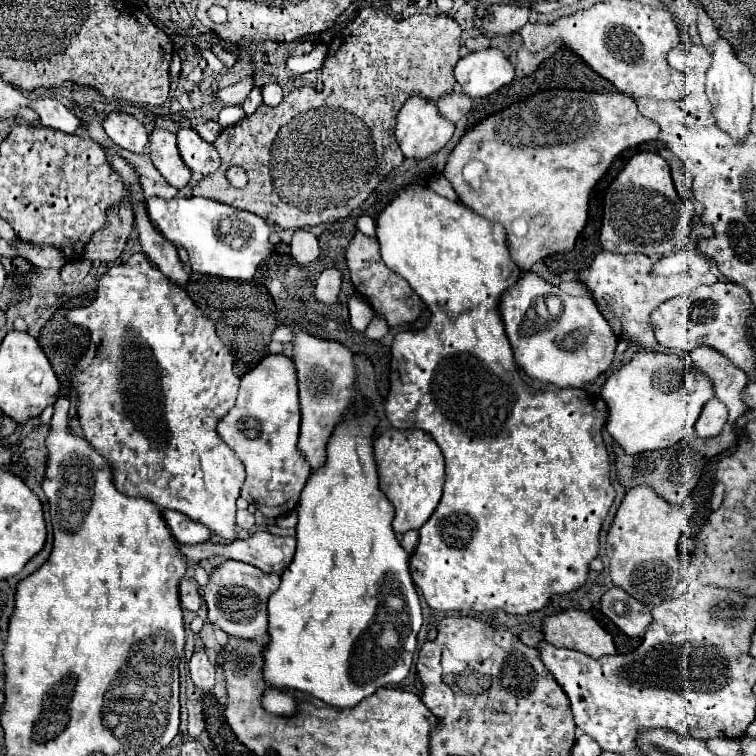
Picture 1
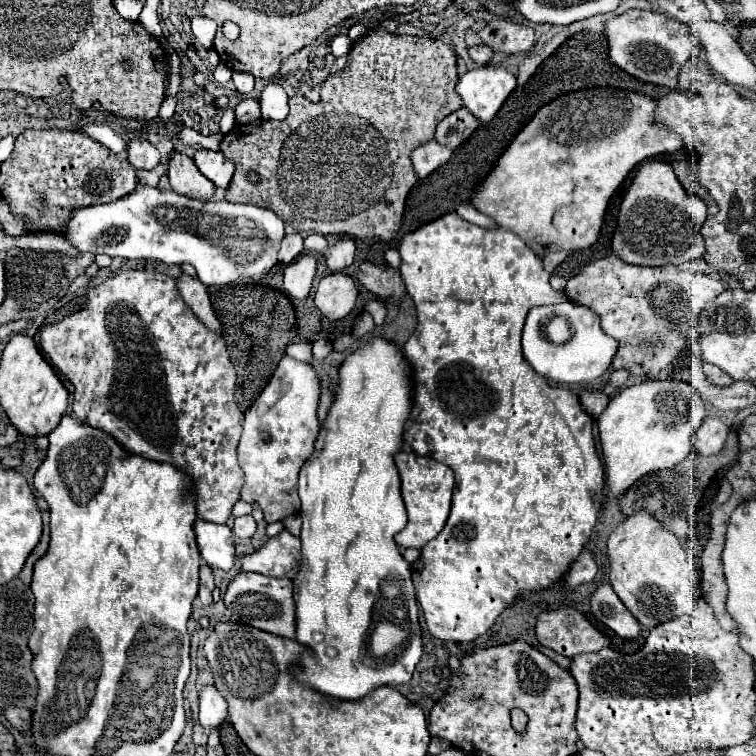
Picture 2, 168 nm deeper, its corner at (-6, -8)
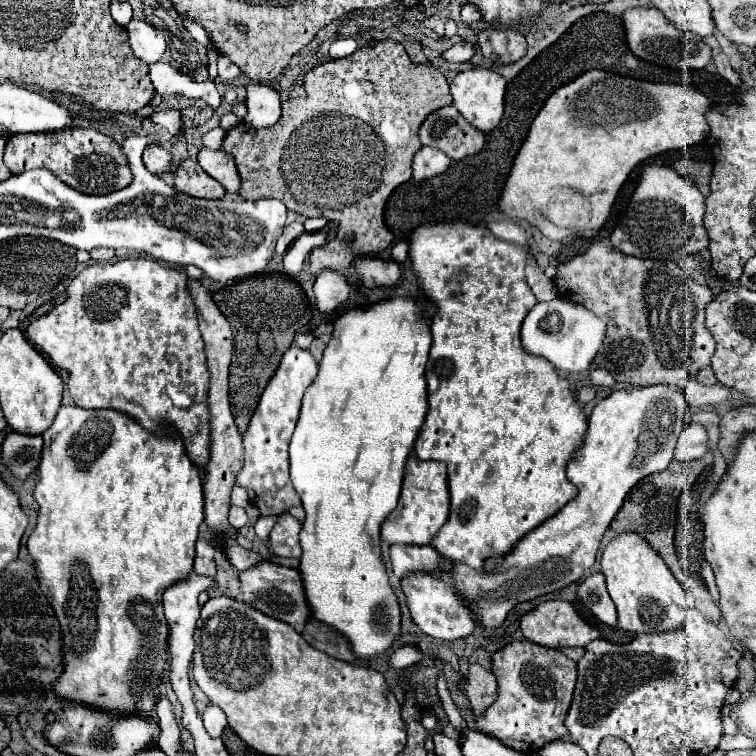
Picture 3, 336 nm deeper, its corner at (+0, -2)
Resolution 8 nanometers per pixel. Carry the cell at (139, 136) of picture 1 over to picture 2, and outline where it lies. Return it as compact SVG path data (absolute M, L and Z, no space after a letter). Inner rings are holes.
M143 139L129 141L127 153L129 153L129 163L135 169L153 169L161 161L159 151L149 141L143 141Z

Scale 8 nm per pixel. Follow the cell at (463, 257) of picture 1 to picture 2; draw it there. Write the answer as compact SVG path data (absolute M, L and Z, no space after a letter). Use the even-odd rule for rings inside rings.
M447 213L433 223L427 223L419 227L417 231L405 235L399 241L399 253L403 259L401 265L401 277L405 281L407 293L415 301L417 309L417 329L405 343L405 357L411 361L413 367L413 389L415 389L415 407L413 407L413 419L405 431L405 441L411 445L411 449L417 455L431 457L439 463L449 465L455 471L455 489L453 489L453 505L449 519L443 527L443 531L429 541L421 549L421 559L411 565L411 579L415 585L417 601L423 609L425 623L429 633L435 639L441 641L455 641L455 643L467 643L483 635L499 617L499 613L513 605L513 601L519 595L529 595L539 589L547 589L557 585L559 577L567 571L569 563L577 559L577 555L583 551L583 547L589 543L593 529L599 521L599 503L595 503L593 495L603 491L603 463L595 449L593 439L593 419L581 409L579 397L563 387L551 387L547 379L537 375L533 367L523 359L521 353L521 333L525 325L525 317L531 307L537 305L551 305L567 301L563 291L553 291L549 285L549 273L543 269L543 261L527 247L527 243L507 231L507 229L483 229L477 227L465 219L461 219L457 213Z

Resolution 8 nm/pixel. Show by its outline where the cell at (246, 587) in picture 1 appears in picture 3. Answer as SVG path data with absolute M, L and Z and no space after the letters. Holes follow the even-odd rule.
M261 561L257 563L253 569L245 569L239 573L239 581L241 581L241 589L237 595L237 601L243 601L255 609L259 609L261 613L285 621L287 625L291 625L297 633L303 631L305 621L309 619L309 607L305 603L305 595L303 595L303 583L299 577L297 569L291 567L283 567L283 565L273 565L271 561Z

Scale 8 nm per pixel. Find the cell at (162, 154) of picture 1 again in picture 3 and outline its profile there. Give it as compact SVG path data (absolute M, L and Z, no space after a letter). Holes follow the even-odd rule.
M185 159L177 165L175 189L191 197L201 197L201 199L221 199L225 195L225 189L221 187L221 183L209 177L199 167L199 163L191 159Z

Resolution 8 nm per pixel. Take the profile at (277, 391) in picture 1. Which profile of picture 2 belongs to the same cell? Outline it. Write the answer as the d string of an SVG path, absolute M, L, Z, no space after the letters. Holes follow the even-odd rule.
M285 355L259 399L255 399L251 409L245 413L243 435L237 447L239 467L245 473L241 499L257 505L267 523L299 513L301 503L297 495L297 477L309 451L313 451L315 435L319 431L319 383L321 379L313 365Z

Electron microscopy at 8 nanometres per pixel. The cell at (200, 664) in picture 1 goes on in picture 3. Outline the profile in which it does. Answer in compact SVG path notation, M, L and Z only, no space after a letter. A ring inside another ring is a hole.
M209 703L209 705L201 711L201 719L203 719L203 725L205 725L205 729L207 729L207 733L209 733L211 737L221 737L221 731L225 729L227 719L225 719L225 713L223 713L217 705Z

